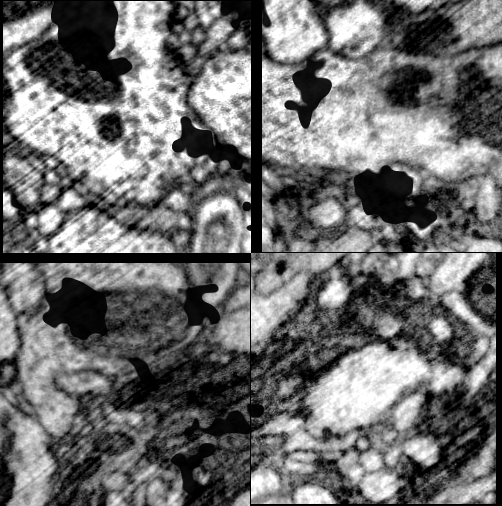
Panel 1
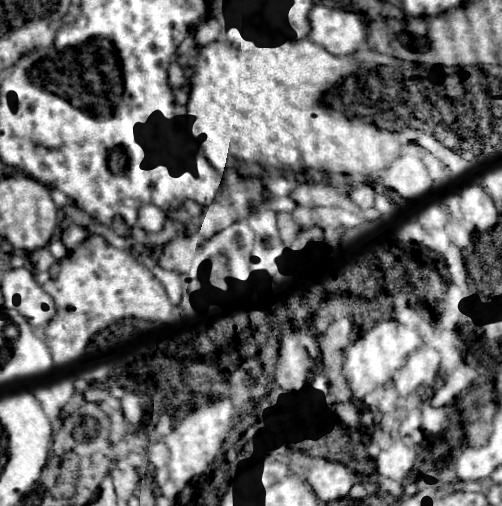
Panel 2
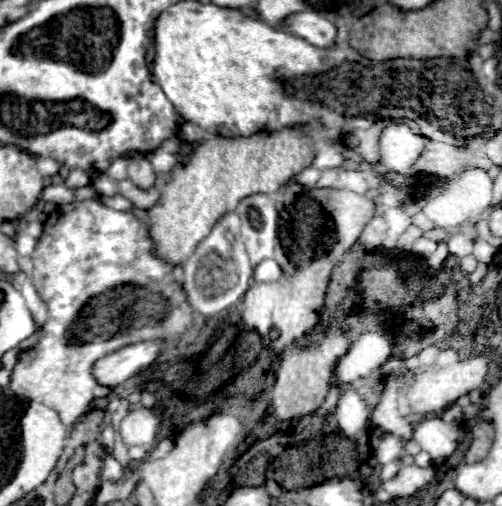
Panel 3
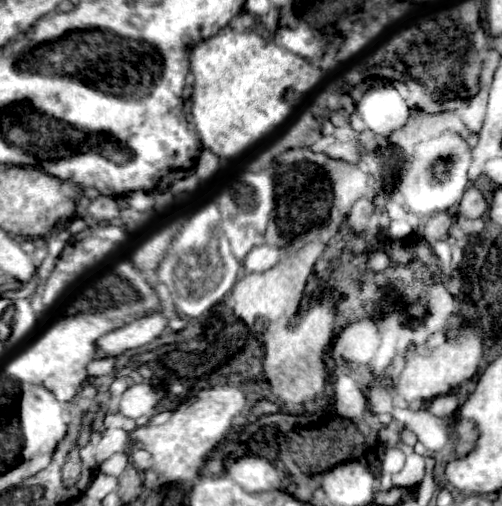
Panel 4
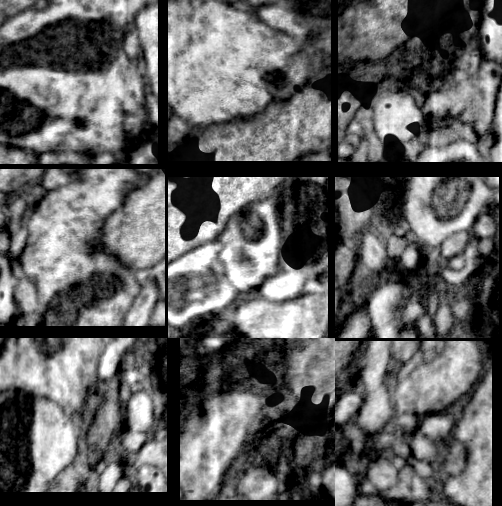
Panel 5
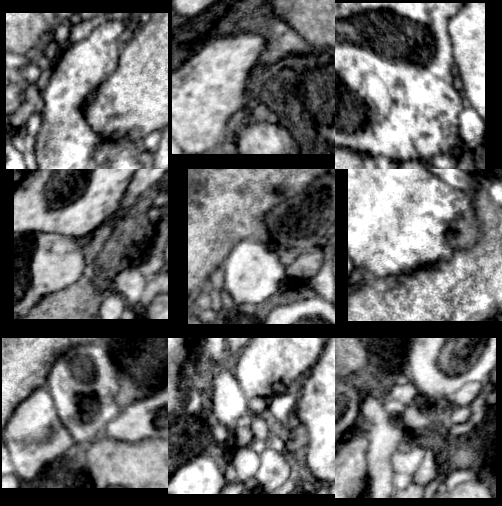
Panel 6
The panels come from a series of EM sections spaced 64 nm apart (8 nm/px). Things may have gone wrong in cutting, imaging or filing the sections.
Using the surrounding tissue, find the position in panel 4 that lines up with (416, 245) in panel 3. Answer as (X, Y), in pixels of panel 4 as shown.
(394, 228)

